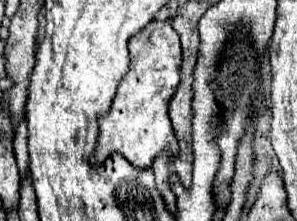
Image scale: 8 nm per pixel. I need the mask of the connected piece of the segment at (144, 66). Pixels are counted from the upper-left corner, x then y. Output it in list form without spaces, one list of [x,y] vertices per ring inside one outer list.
[[[153,20],[129,40],[131,64],[127,76],[119,82],[111,110],[99,118],[99,140],[91,156],[91,166],[101,166],[111,154],[121,154],[131,166],[145,170],[161,152],[177,156],[177,138],[169,120],[169,102],[179,86],[181,44],[171,22]]]

